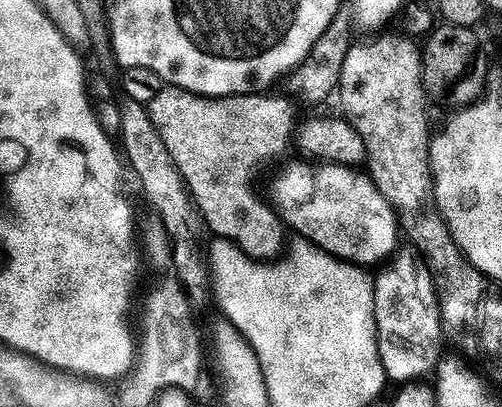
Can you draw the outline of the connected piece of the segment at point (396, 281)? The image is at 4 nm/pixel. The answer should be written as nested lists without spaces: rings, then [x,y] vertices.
[[[396,262],[374,279],[373,311],[386,379],[404,384],[424,379],[436,369],[443,352],[443,331],[437,290],[429,270],[421,262],[416,263],[416,268],[407,262]]]

